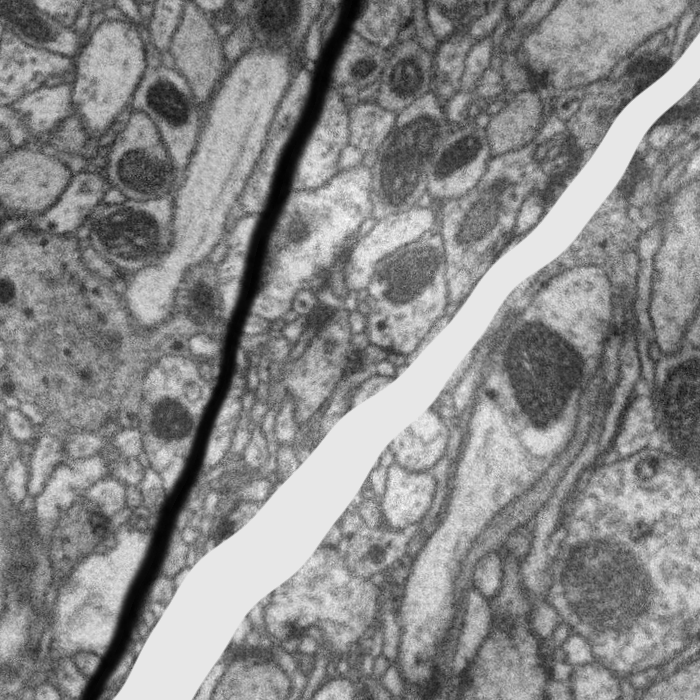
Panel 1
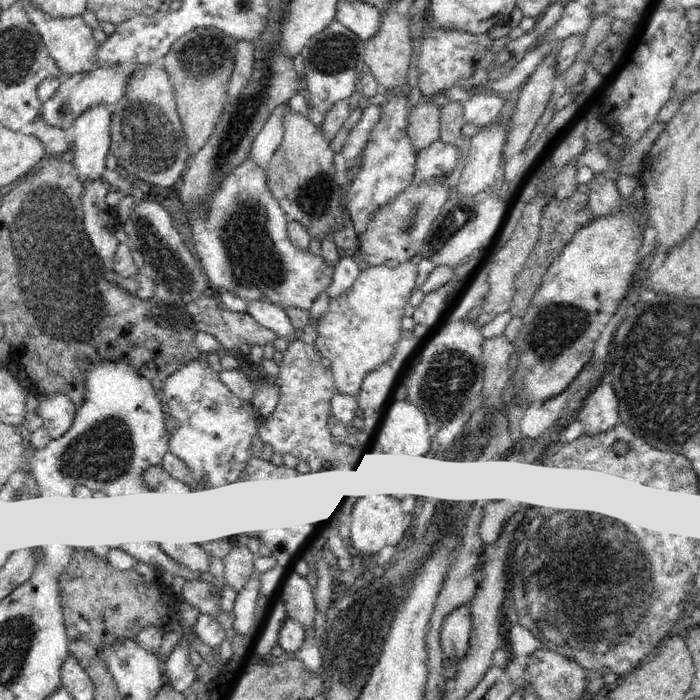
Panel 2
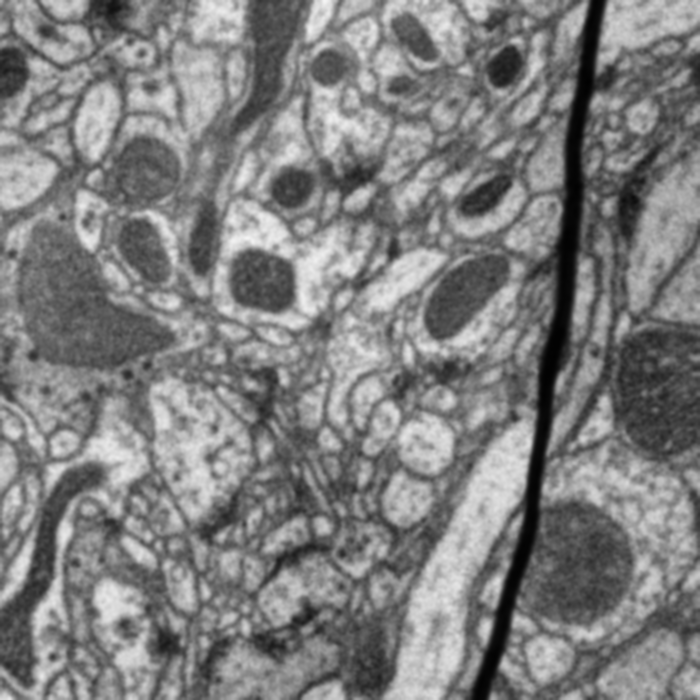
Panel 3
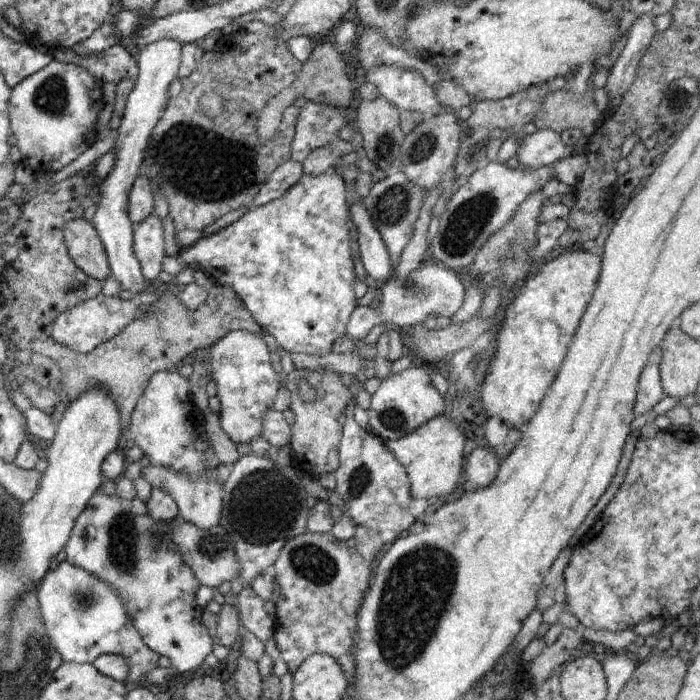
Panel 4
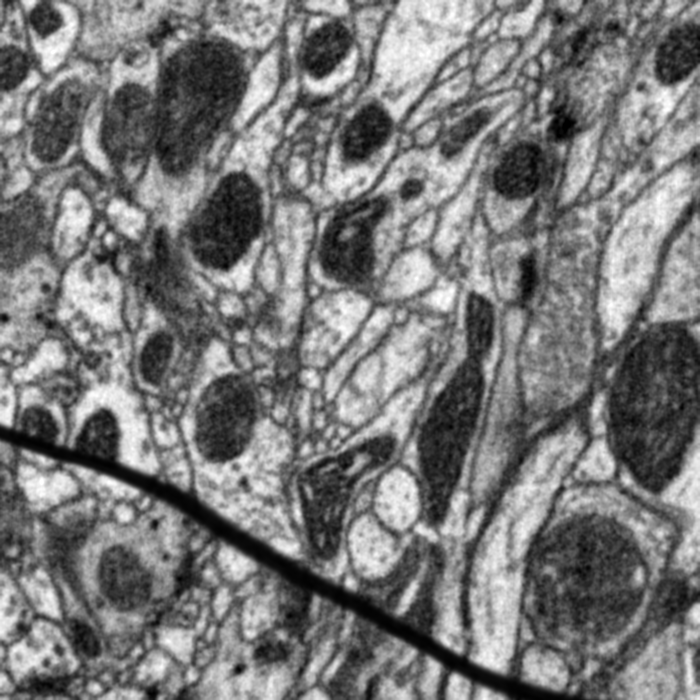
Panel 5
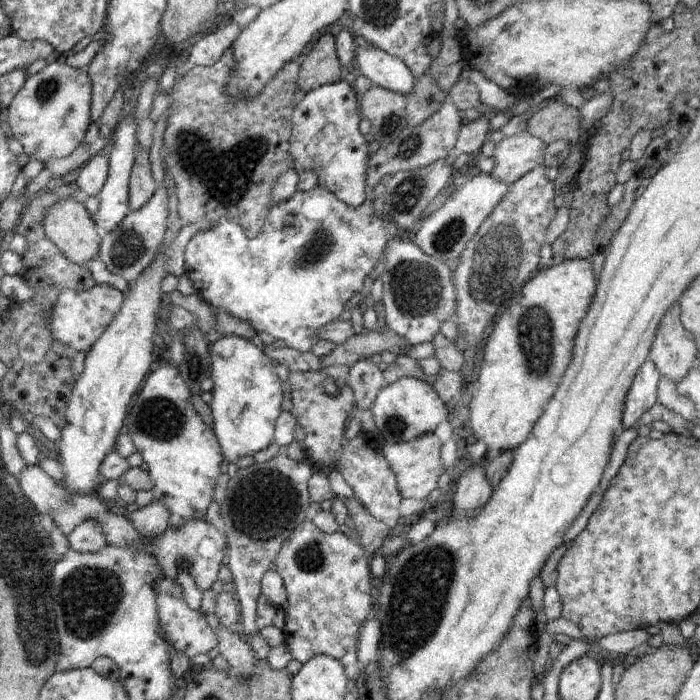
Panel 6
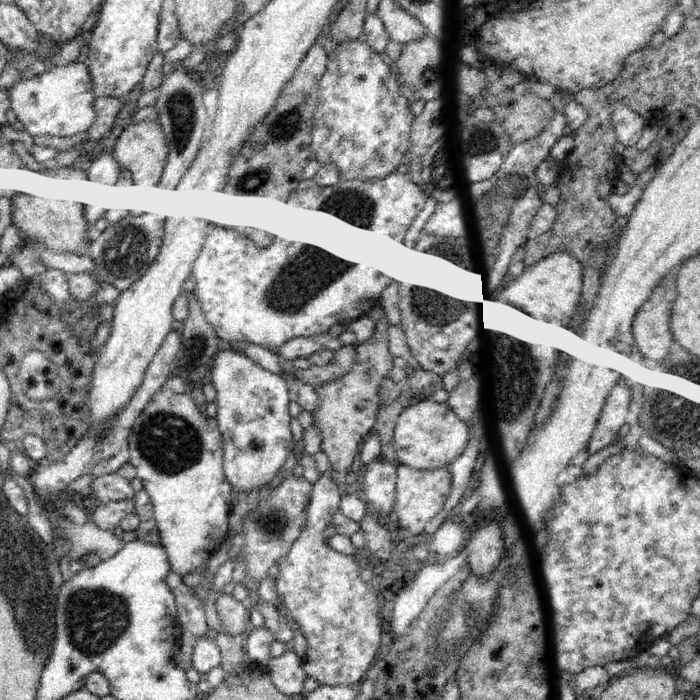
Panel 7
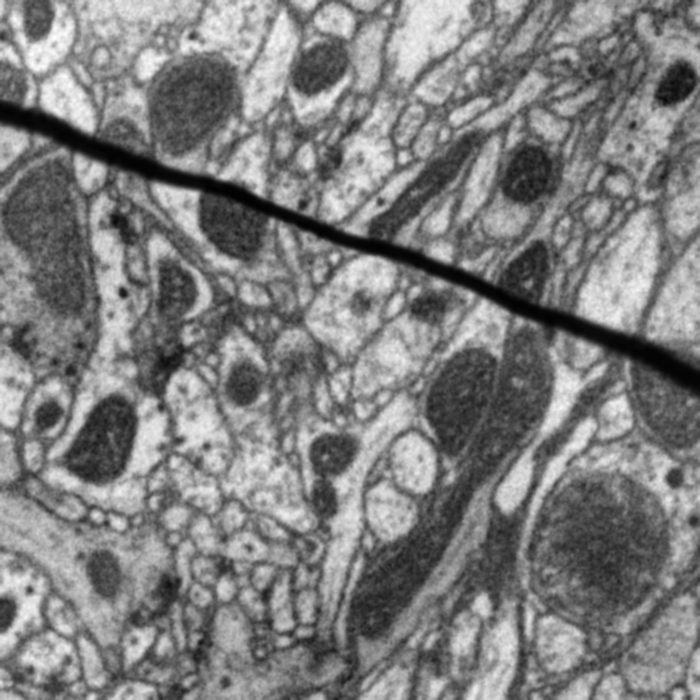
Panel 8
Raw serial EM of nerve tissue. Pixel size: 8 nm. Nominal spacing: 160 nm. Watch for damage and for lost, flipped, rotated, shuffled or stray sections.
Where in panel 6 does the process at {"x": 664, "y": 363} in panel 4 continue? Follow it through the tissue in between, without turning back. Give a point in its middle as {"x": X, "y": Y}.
{"x": 674, "y": 353}

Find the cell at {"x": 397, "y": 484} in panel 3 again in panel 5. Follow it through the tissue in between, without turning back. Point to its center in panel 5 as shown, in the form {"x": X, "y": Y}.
{"x": 376, "y": 554}

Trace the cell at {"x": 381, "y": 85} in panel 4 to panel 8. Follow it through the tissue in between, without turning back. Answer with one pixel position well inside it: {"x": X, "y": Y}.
{"x": 332, "y": 19}

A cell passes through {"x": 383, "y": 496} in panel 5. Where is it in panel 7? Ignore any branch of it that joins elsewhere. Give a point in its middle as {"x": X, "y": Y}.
{"x": 428, "y": 436}

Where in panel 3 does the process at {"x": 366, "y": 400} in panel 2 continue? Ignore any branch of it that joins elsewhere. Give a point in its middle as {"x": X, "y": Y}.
{"x": 387, "y": 385}

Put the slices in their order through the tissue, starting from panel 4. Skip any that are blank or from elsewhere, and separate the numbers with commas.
4, 6, 7, 1, 3, 2, 8, 5

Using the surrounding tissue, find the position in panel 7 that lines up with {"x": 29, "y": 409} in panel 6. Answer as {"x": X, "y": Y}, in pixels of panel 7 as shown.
{"x": 26, "y": 435}

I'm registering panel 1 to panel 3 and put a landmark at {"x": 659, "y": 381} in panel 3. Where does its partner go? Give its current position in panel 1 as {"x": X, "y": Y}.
{"x": 688, "y": 396}

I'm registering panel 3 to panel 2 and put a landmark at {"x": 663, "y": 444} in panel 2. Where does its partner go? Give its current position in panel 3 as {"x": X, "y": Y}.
{"x": 655, "y": 464}

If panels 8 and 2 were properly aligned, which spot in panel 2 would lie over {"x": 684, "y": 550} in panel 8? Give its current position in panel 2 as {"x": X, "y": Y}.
{"x": 672, "y": 587}

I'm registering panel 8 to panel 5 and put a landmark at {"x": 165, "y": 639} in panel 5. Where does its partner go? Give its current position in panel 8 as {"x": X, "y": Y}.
{"x": 163, "y": 644}

